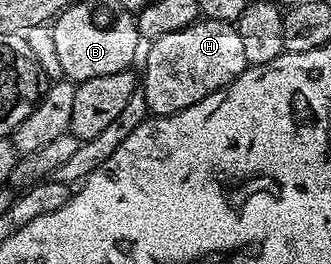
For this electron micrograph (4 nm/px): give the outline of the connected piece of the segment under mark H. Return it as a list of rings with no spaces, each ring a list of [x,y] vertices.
[[[206,17],[191,23],[187,28],[179,28],[179,32],[167,32],[167,36],[152,39],[150,46],[153,47],[145,58],[145,76],[143,74],[140,77],[139,88],[145,96],[150,115],[153,116],[183,112],[183,108],[199,104],[217,90],[230,86],[244,72],[247,65],[236,25]]]

